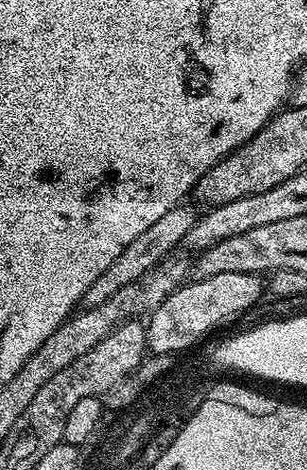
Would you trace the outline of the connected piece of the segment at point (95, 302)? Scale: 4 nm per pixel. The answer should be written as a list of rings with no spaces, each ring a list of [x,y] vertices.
[[[191,202],[179,204],[173,210],[169,210],[169,214],[165,214],[158,222],[153,222],[149,230],[144,230],[138,238],[133,238],[133,242],[125,246],[121,258],[117,258],[117,262],[113,262],[113,266],[109,266],[109,270],[105,270],[105,274],[101,274],[101,278],[97,278],[93,286],[89,286],[89,290],[83,296],[82,307],[92,308],[101,306],[101,302],[109,302],[109,298],[113,298],[113,294],[117,294],[121,286],[139,283],[144,274],[153,271],[158,264],[168,259],[178,249],[175,247],[178,244],[180,247],[186,241],[189,230],[197,223],[194,207],[196,208],[196,205]]]

